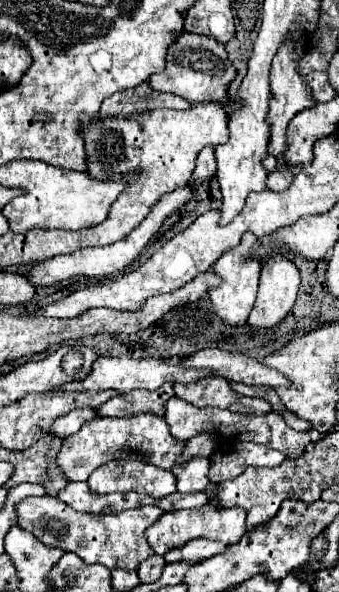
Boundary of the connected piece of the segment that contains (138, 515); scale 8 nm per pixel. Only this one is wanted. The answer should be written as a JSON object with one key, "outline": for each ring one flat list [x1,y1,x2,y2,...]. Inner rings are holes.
{"outline":[[30,497,18,503,18,525,30,533,34,533,44,545,50,547,58,547,62,551,72,551,76,553,80,559,84,559,86,563,100,563,108,569,128,569,128,571,136,571,138,565,146,559,152,557,152,549,146,541,146,529,158,521,158,517,162,517,164,511,160,507,138,507,138,509,128,509,128,511,120,511,120,513,110,513,110,515,92,515,92,513,80,513,74,511,70,505,62,503,56,497]]}

